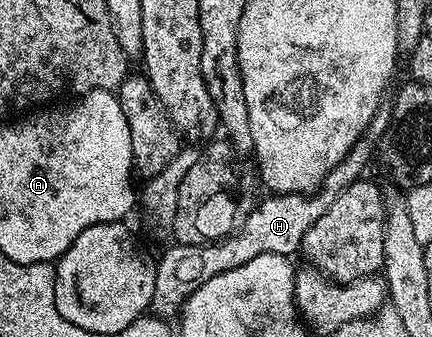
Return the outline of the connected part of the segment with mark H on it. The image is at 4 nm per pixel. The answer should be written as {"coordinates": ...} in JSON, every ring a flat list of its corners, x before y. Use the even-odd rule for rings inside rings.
{"coordinates":[[385,102,378,106,374,118,370,122,367,130,360,135,360,140,326,174,326,178,315,192,308,194,279,194,265,195,265,200,241,219,237,229,230,236,225,236,222,240,214,240,206,244,182,244,173,243,173,248,165,250,155,261,157,270,157,281,154,284,153,300,150,305,151,311,161,318,172,318,176,311,183,309,188,303,190,294,198,290,210,278,222,274,226,270,234,270,234,266,242,266,242,262,250,262,250,258,258,258,258,254,282,254,292,258,301,251,306,230,330,210,334,198,342,194,353,184,355,180,361,179,365,175,364,167,368,164,368,159,372,156,372,151,376,148,379,140,385,139,388,131,388,123,392,121,391,103]]}

